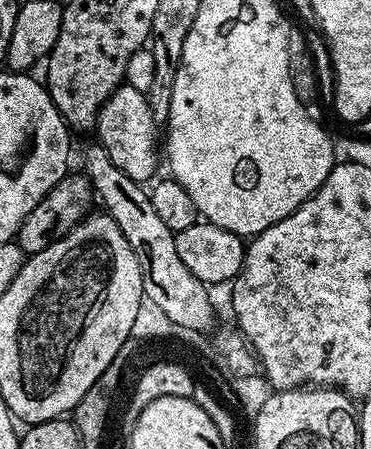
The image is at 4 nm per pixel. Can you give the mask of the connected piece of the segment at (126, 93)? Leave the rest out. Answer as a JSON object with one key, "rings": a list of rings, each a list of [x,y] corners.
{"rings":[[[126,83],[115,89],[113,95],[109,95],[107,102],[99,108],[98,133],[98,144],[109,151],[109,159],[113,159],[113,163],[117,163],[117,167],[121,167],[129,179],[147,183],[156,176],[154,173],[159,161],[161,165],[161,133],[153,119],[153,111],[149,111],[146,93]]]}

